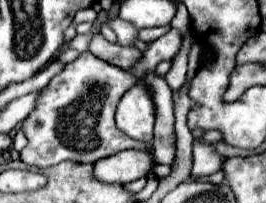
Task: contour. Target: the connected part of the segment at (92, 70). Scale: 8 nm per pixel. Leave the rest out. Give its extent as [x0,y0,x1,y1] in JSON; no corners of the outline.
[21,28,181,168]

